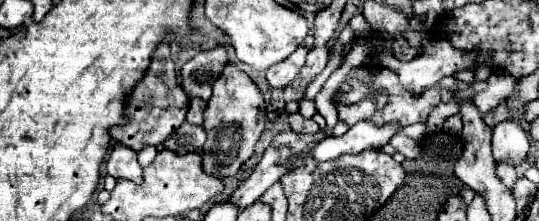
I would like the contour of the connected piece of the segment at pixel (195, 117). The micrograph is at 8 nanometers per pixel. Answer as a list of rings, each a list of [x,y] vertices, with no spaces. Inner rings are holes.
[[[190,97],[190,107],[188,107],[186,121],[194,123],[194,125],[202,125],[204,109],[206,109],[206,101],[204,101],[204,99],[200,99],[200,97]]]

